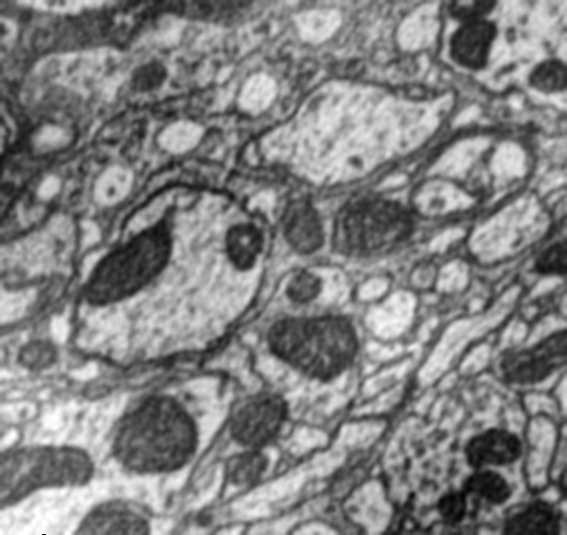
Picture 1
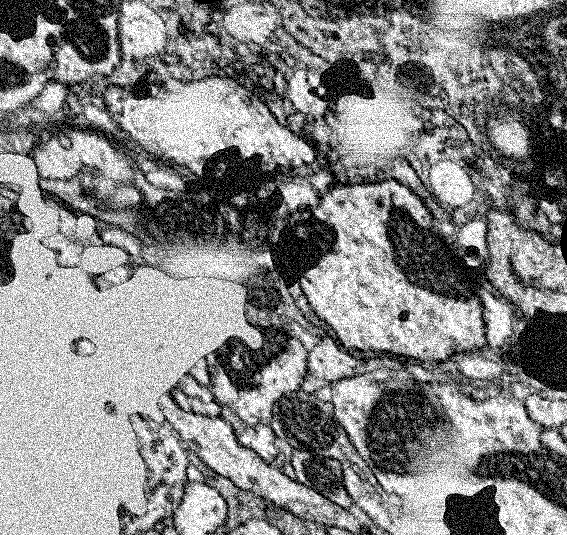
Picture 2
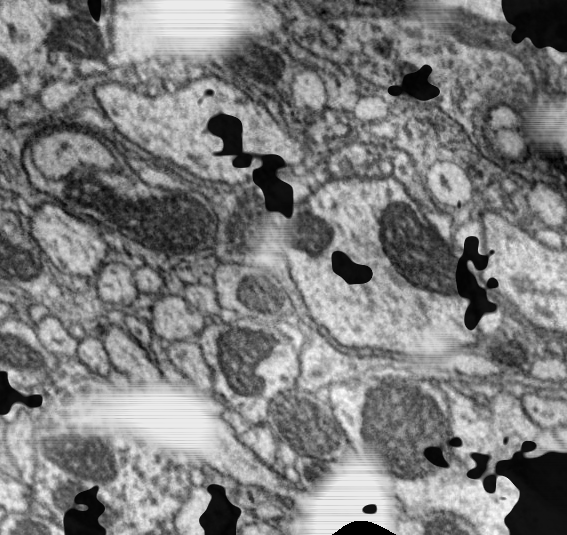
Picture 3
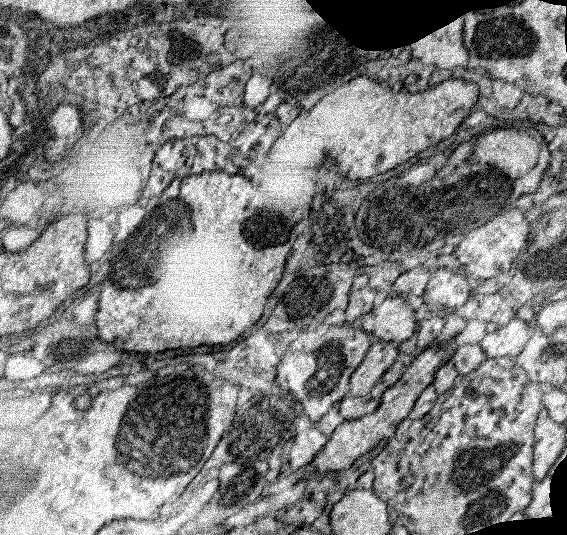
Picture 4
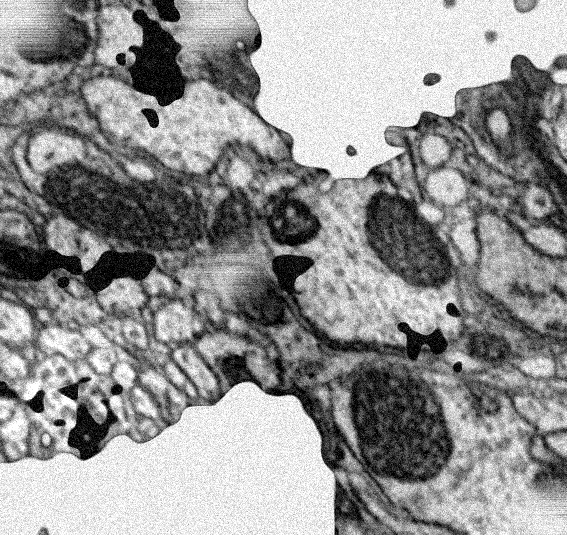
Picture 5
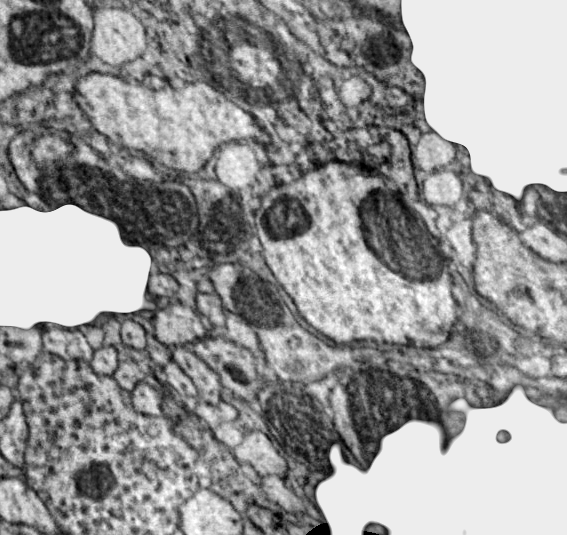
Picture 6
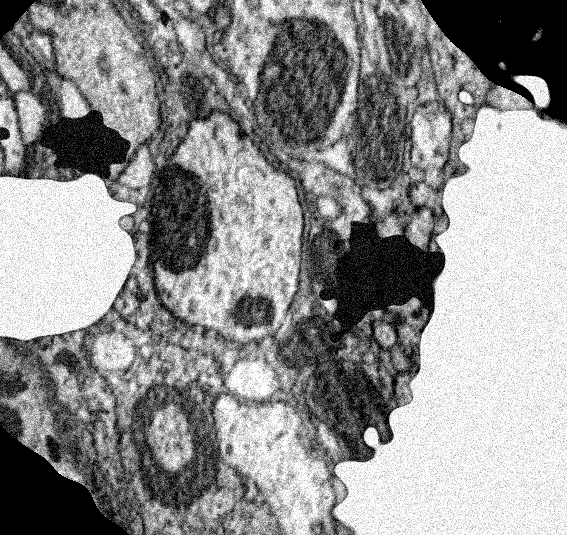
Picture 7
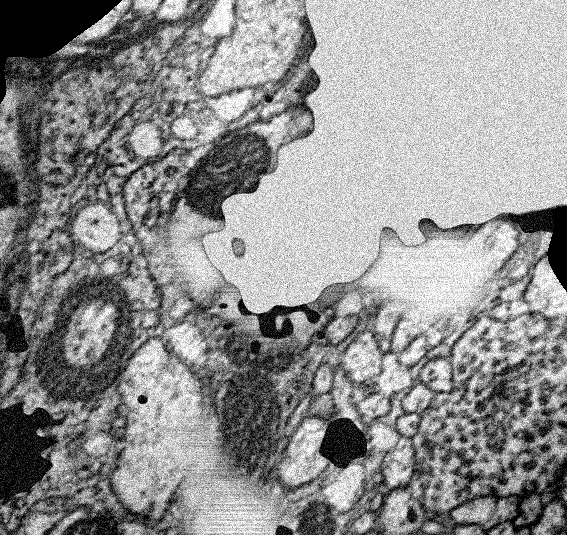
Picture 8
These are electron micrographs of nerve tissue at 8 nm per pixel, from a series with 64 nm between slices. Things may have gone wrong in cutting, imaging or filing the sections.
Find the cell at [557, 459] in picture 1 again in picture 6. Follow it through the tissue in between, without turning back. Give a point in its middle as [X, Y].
[0, 467]

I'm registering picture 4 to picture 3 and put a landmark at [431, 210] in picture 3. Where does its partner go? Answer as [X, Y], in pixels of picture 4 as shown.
[135, 210]

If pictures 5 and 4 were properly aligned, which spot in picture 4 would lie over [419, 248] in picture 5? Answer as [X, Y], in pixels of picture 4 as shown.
[147, 248]

